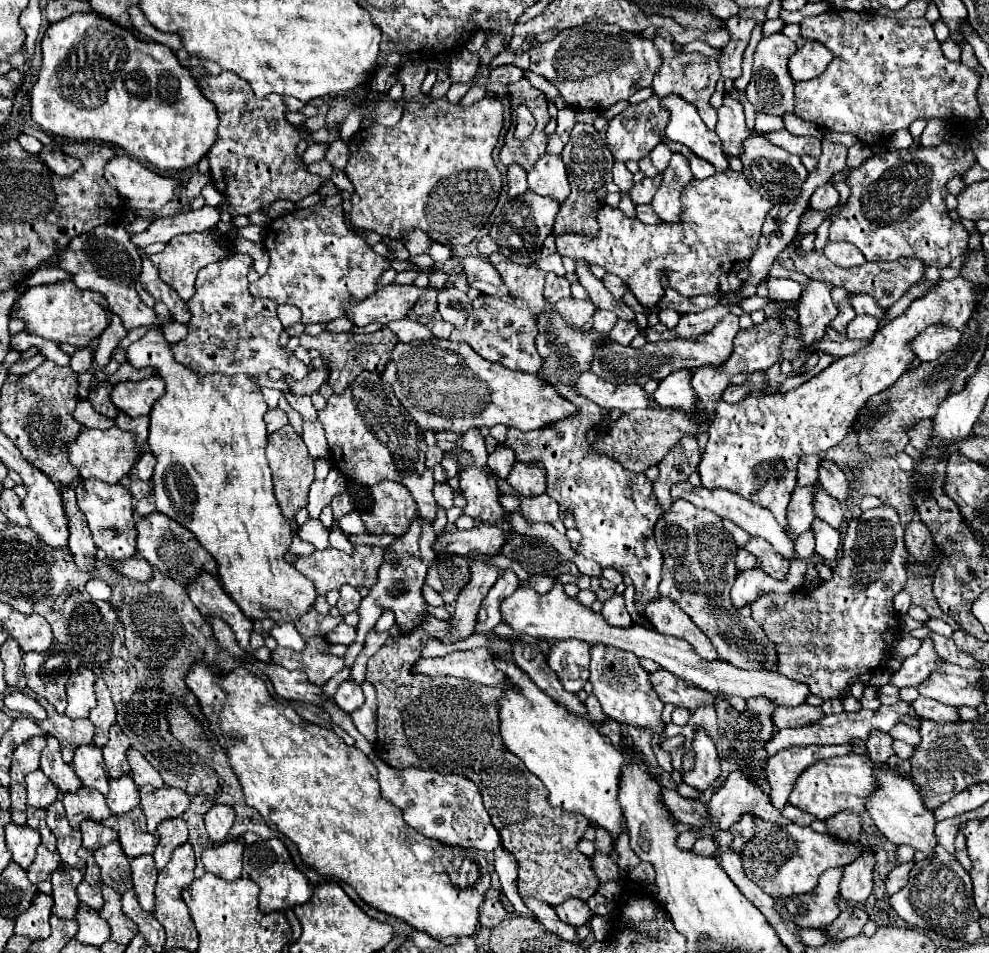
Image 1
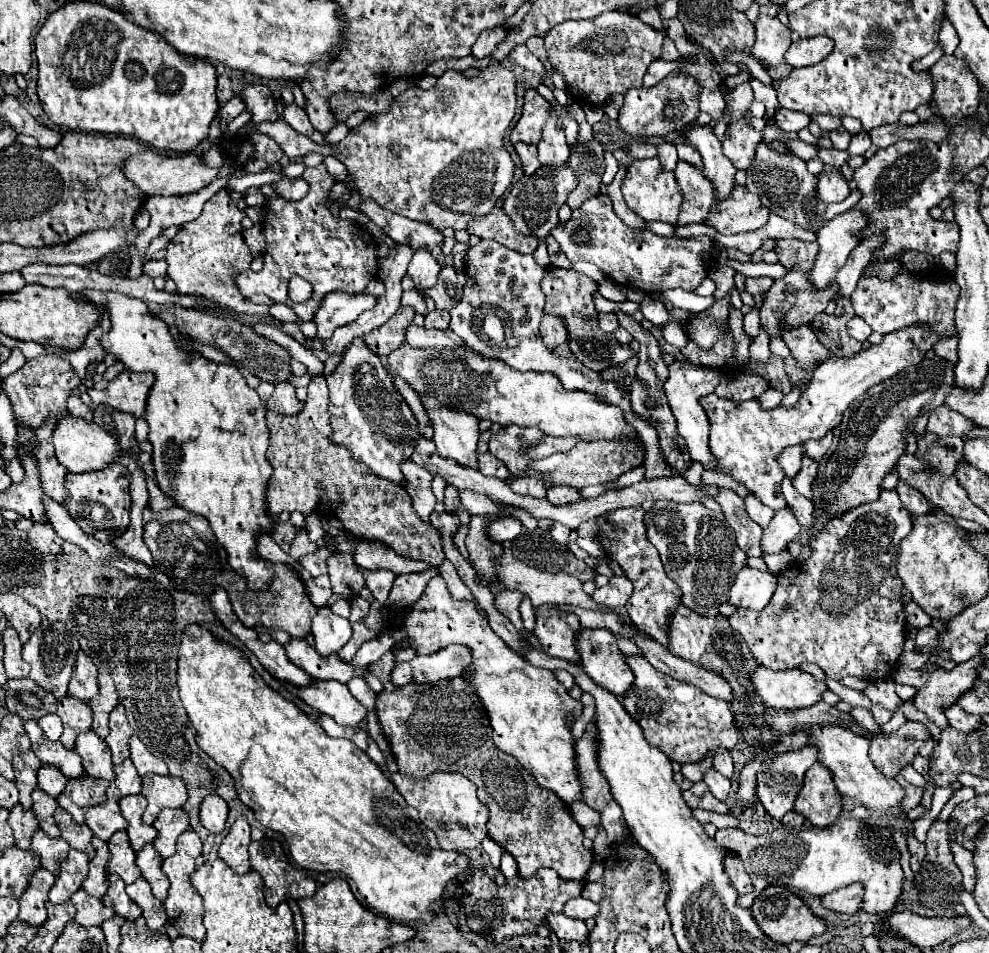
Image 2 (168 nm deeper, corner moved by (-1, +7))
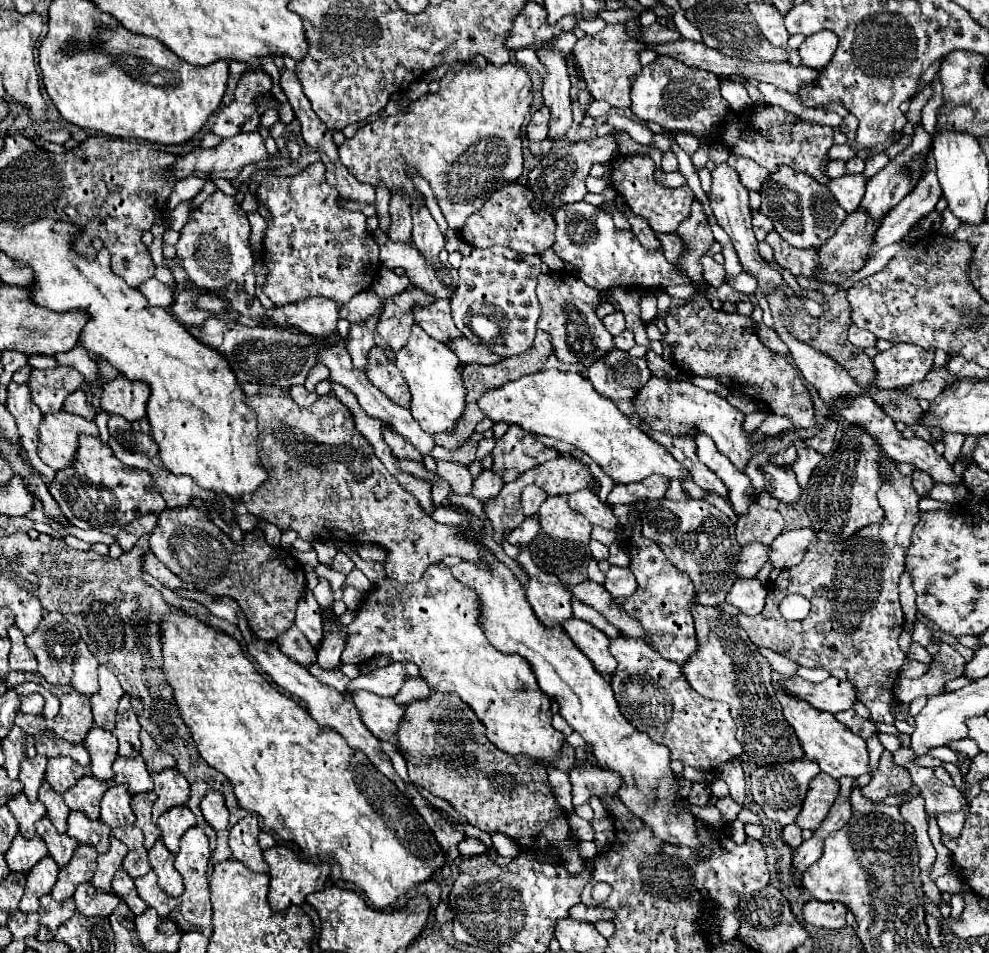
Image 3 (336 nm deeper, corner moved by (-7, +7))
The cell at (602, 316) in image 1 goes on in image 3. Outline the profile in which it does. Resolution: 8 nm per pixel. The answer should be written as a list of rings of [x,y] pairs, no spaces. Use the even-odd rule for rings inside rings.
[[[613,312],[611,316],[605,316],[605,318],[603,318],[603,324],[605,324],[605,328],[607,328],[613,336],[617,336],[617,334],[621,334],[621,332],[625,330],[625,318],[623,318],[621,312]]]

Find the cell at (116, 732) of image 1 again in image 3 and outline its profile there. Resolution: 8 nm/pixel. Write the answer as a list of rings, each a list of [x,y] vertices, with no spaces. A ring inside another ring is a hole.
[[[125,694],[121,698],[121,702],[119,702],[117,726],[113,730],[113,734],[119,740],[119,756],[123,756],[123,758],[135,758],[135,756],[139,756],[139,748],[141,748],[139,730],[141,730],[141,726],[137,722],[135,712],[131,710],[129,696]]]

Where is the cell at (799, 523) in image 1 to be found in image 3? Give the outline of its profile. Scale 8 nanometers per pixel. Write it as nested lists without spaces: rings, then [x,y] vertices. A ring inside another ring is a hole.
[[[761,542],[743,546],[743,552],[741,552],[739,564],[737,564],[737,576],[753,578],[763,568],[763,564],[769,560],[771,550],[773,548],[769,544],[761,544]]]

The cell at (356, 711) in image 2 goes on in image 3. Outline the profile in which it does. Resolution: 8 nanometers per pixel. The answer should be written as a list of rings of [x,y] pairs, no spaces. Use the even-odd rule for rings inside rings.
[[[359,690],[350,696],[355,706],[359,708],[361,720],[367,726],[367,730],[379,740],[389,740],[397,746],[397,740],[393,736],[397,732],[399,720],[403,718],[405,706],[395,704],[393,698],[381,698],[365,690]]]

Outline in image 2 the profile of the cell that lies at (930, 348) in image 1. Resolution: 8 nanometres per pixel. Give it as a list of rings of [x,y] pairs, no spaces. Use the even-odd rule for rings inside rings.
[[[953,336],[953,338],[945,338],[945,342],[937,342],[935,346],[933,346],[933,352],[939,356],[939,358],[945,358],[945,360],[949,360],[949,362],[957,362],[957,336]]]

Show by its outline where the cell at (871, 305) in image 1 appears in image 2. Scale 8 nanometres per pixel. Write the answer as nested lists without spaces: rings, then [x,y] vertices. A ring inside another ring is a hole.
[[[903,268],[901,274],[897,274],[895,278],[891,280],[879,280],[879,278],[861,278],[855,292],[851,294],[851,302],[853,302],[853,308],[855,308],[855,314],[857,316],[863,316],[863,318],[871,318],[871,330],[873,332],[879,332],[879,334],[889,334],[893,330],[901,330],[901,328],[907,328],[907,326],[915,326],[915,324],[921,324],[921,326],[927,326],[931,332],[939,334],[941,338],[951,338],[957,334],[955,330],[955,304],[957,304],[957,298],[959,298],[959,286],[957,282],[953,280],[951,274],[943,274],[943,272],[937,272],[937,270],[929,270],[929,272],[909,272],[907,268]]]

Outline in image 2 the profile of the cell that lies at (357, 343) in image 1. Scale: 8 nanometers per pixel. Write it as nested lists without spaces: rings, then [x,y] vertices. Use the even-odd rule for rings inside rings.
[[[409,306],[399,308],[397,314],[393,318],[389,318],[387,324],[365,334],[363,338],[365,338],[365,344],[369,346],[369,350],[373,350],[381,358],[387,358],[393,350],[397,350],[405,342],[405,332],[407,332],[407,326],[413,322],[413,316],[415,316],[413,308],[409,308]]]

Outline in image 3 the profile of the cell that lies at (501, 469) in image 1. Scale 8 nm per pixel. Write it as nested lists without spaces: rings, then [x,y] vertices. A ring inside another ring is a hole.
[[[483,470],[483,474],[473,482],[473,496],[481,502],[487,502],[491,496],[497,496],[503,488],[503,478],[499,478],[493,470]]]

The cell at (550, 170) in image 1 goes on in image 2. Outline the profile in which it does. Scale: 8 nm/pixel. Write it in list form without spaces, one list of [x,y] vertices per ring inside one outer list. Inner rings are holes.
[[[553,104],[549,108],[549,118],[541,128],[541,140],[537,148],[539,148],[541,164],[549,164],[549,166],[561,166],[561,162],[565,162],[571,154],[569,144],[565,140],[565,132],[557,126],[557,112]]]

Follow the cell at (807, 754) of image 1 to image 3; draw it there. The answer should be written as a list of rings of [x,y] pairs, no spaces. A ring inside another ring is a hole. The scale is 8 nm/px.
[[[797,758],[783,764],[765,764],[753,770],[751,774],[751,794],[753,800],[763,808],[765,816],[773,822],[779,822],[781,826],[793,824],[797,814],[801,812],[803,798],[807,792],[807,784],[813,776],[819,774],[819,766],[815,762],[807,762],[807,758]]]

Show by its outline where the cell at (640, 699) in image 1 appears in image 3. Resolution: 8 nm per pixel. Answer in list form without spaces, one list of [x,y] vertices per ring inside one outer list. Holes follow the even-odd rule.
[[[571,618],[563,624],[565,632],[569,634],[569,638],[573,640],[573,644],[593,662],[595,670],[601,676],[611,676],[617,670],[617,662],[609,652],[609,638],[597,630],[595,626],[591,626],[589,622]]]

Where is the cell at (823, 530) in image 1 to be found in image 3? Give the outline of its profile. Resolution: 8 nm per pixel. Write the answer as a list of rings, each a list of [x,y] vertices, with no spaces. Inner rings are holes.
[[[765,462],[763,470],[775,478],[775,486],[769,490],[769,494],[785,504],[795,506],[801,498],[801,486],[797,484],[795,472],[789,466],[775,466],[771,462]]]

